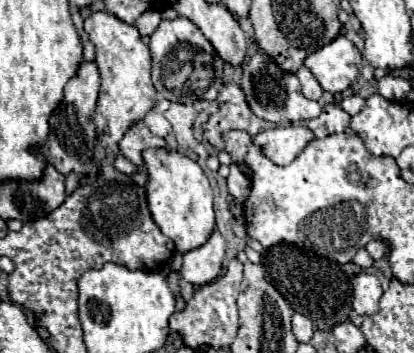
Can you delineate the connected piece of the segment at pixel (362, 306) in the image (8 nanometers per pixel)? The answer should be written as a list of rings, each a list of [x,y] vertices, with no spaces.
[[[360,272],[358,276],[352,278],[354,286],[354,300],[352,308],[364,316],[364,314],[374,314],[378,310],[378,300],[382,296],[382,286],[376,276],[368,272]]]

